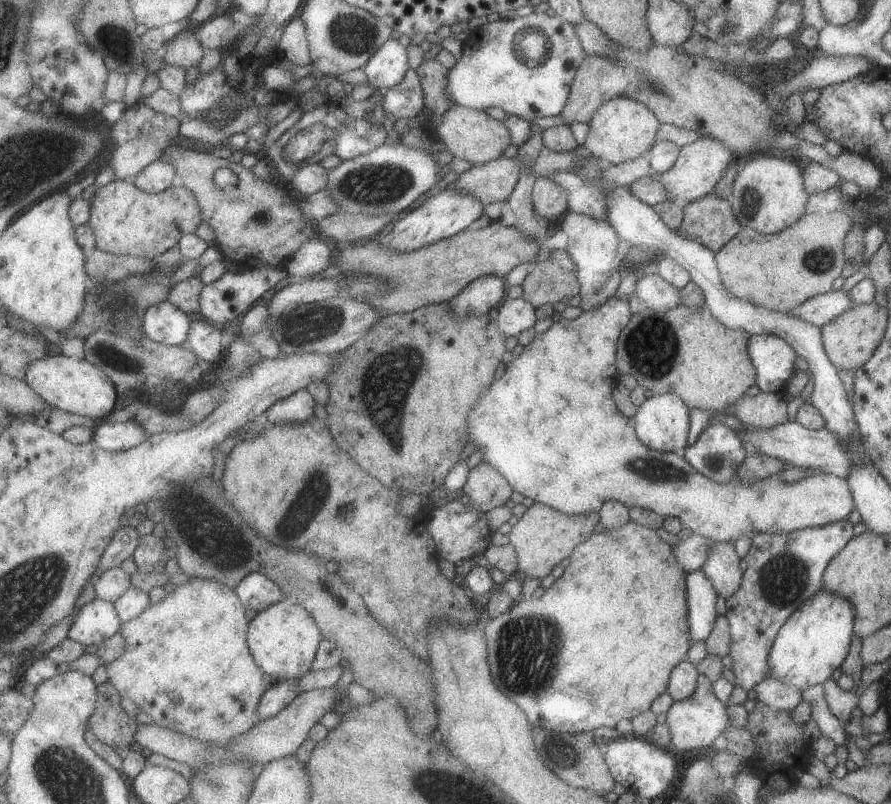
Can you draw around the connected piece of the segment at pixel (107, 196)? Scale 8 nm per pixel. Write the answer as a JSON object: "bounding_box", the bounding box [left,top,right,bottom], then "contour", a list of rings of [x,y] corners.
{"bounding_box":[89,180,204,258],"contour":[[[115,180],[107,186],[98,188],[91,201],[92,213],[89,223],[95,236],[95,248],[118,255],[155,258],[171,248],[175,248],[183,236],[195,233],[204,222],[204,216],[195,193],[180,182],[163,192],[150,193],[137,188],[137,185],[131,180]]]}

